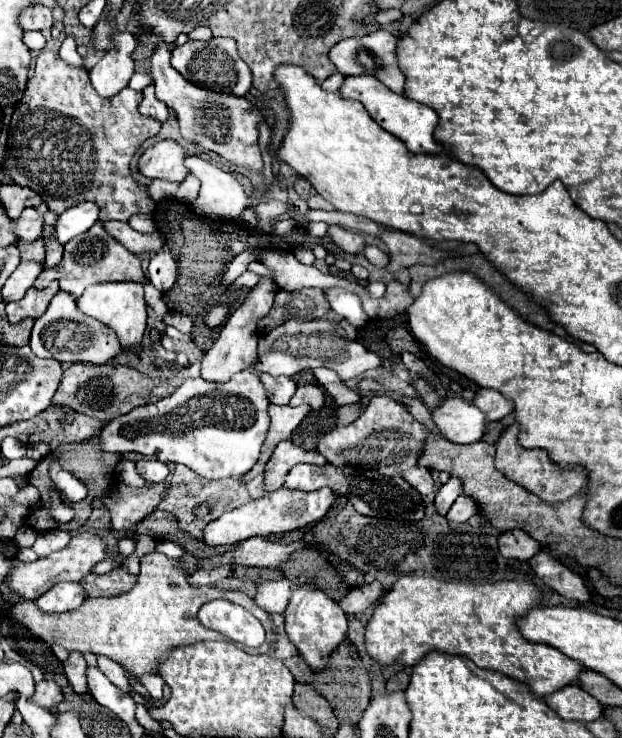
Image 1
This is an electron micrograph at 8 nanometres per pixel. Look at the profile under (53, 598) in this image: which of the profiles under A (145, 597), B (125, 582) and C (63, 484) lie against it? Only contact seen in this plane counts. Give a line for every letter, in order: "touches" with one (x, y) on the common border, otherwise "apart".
A: touches (59, 612)
B: touches (83, 588)
C: apart

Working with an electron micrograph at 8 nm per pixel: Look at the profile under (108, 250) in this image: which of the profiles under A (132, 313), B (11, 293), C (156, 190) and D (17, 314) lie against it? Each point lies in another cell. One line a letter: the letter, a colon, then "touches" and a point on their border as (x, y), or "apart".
A: touches (108, 281)
B: touches (37, 277)
C: apart
D: touches (48, 285)

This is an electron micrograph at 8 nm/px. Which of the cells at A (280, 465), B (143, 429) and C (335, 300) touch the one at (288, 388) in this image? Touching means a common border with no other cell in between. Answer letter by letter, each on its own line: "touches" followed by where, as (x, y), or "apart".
A: apart
B: touches (264, 388)
C: apart

